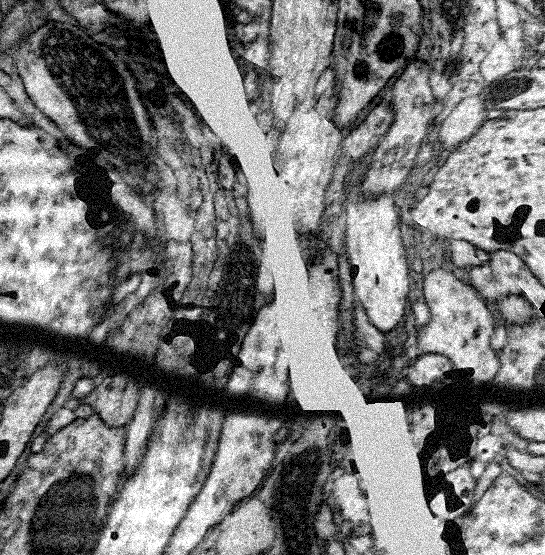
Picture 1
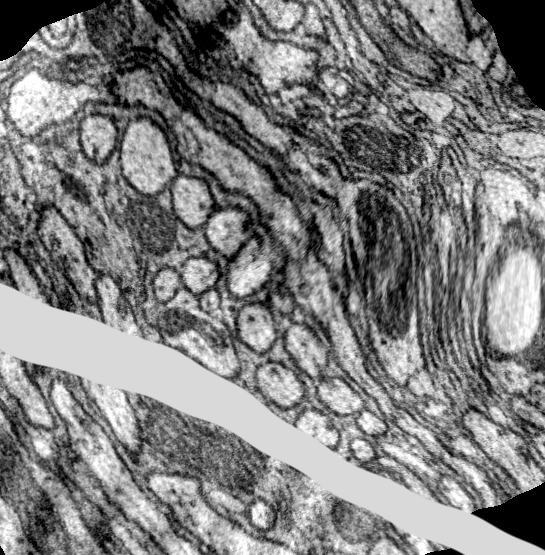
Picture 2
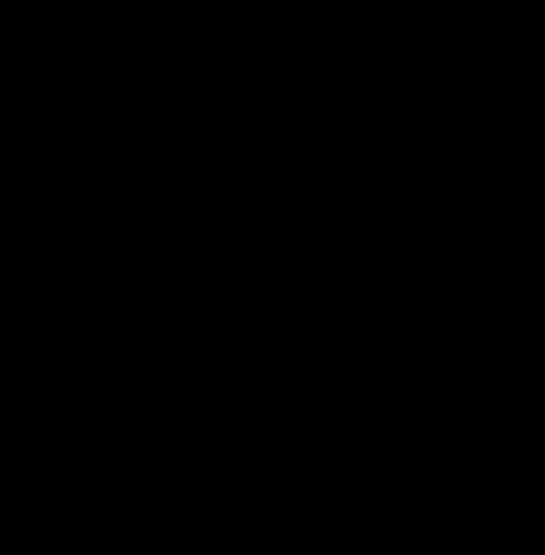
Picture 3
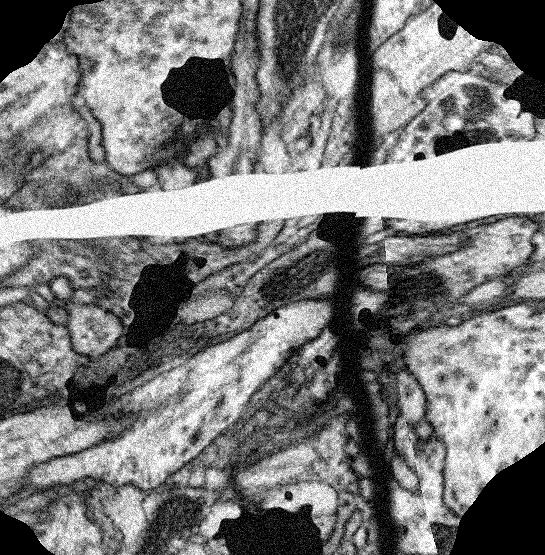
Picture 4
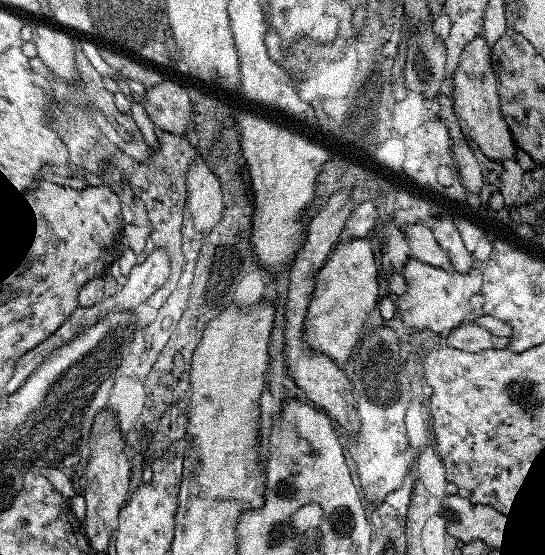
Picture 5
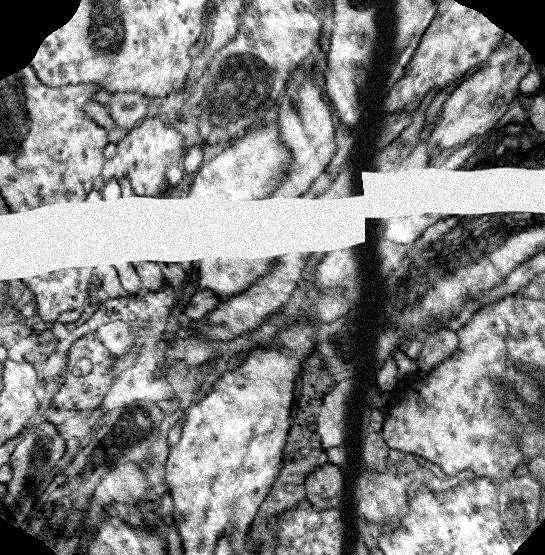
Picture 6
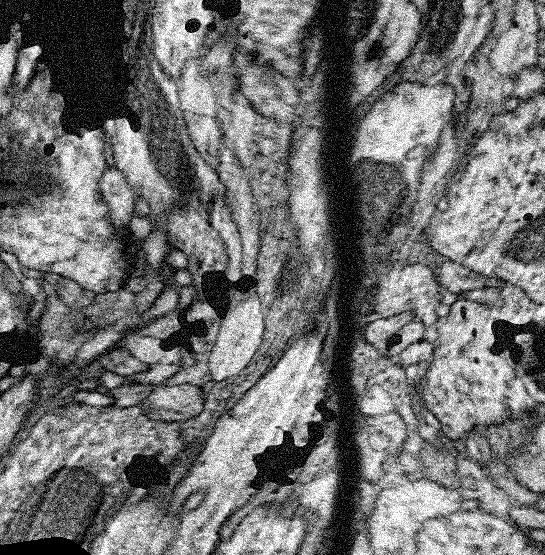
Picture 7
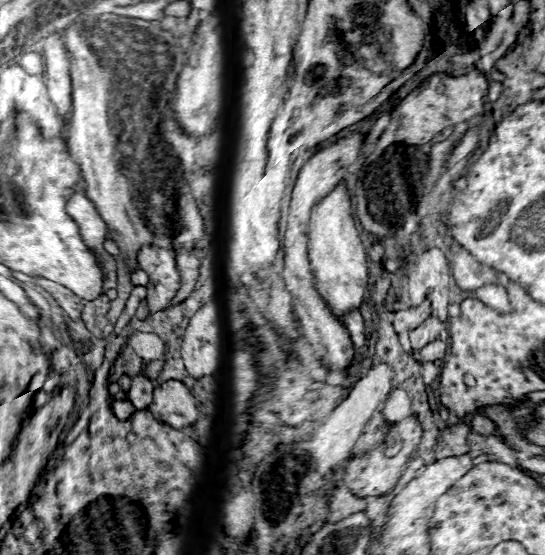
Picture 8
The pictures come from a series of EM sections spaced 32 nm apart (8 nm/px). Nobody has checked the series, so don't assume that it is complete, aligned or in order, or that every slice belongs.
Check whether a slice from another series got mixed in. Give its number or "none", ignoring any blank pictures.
2

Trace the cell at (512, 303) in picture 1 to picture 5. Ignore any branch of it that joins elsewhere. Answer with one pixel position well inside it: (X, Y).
(497, 328)

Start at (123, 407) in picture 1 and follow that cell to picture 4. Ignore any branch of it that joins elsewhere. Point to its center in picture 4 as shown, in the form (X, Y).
(94, 331)

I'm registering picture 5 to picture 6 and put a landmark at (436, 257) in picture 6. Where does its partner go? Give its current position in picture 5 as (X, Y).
(98, 367)

